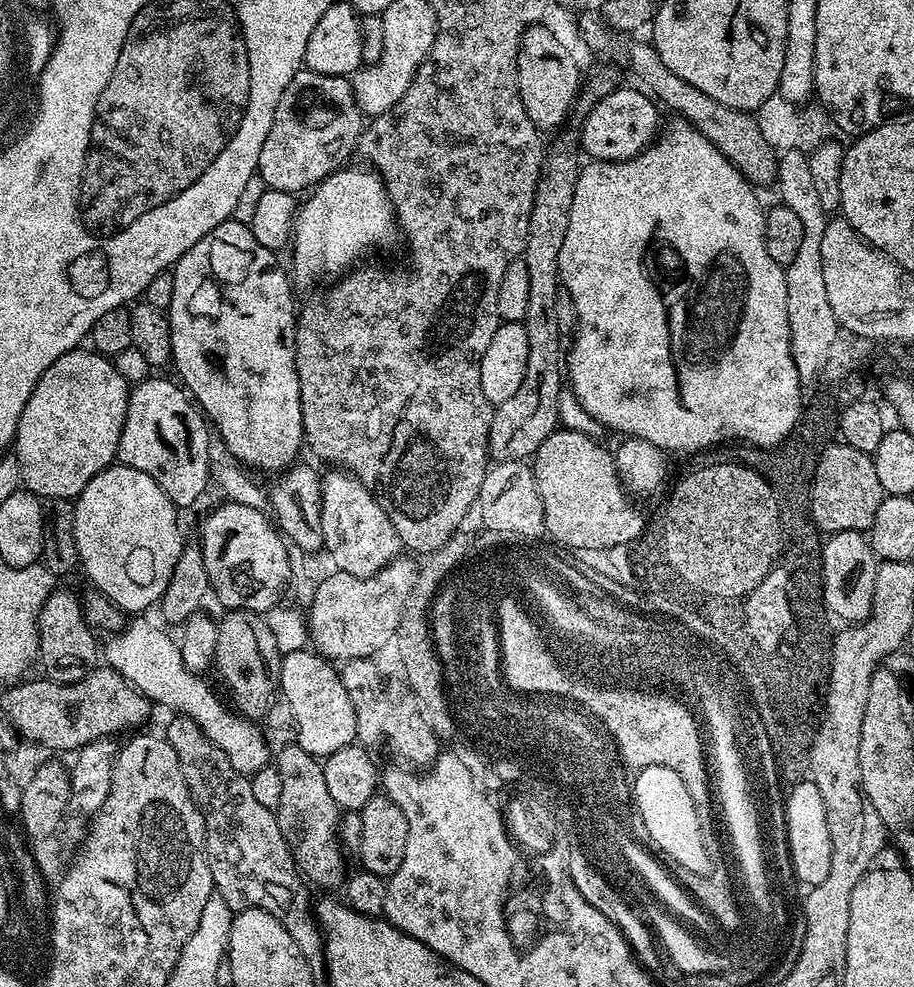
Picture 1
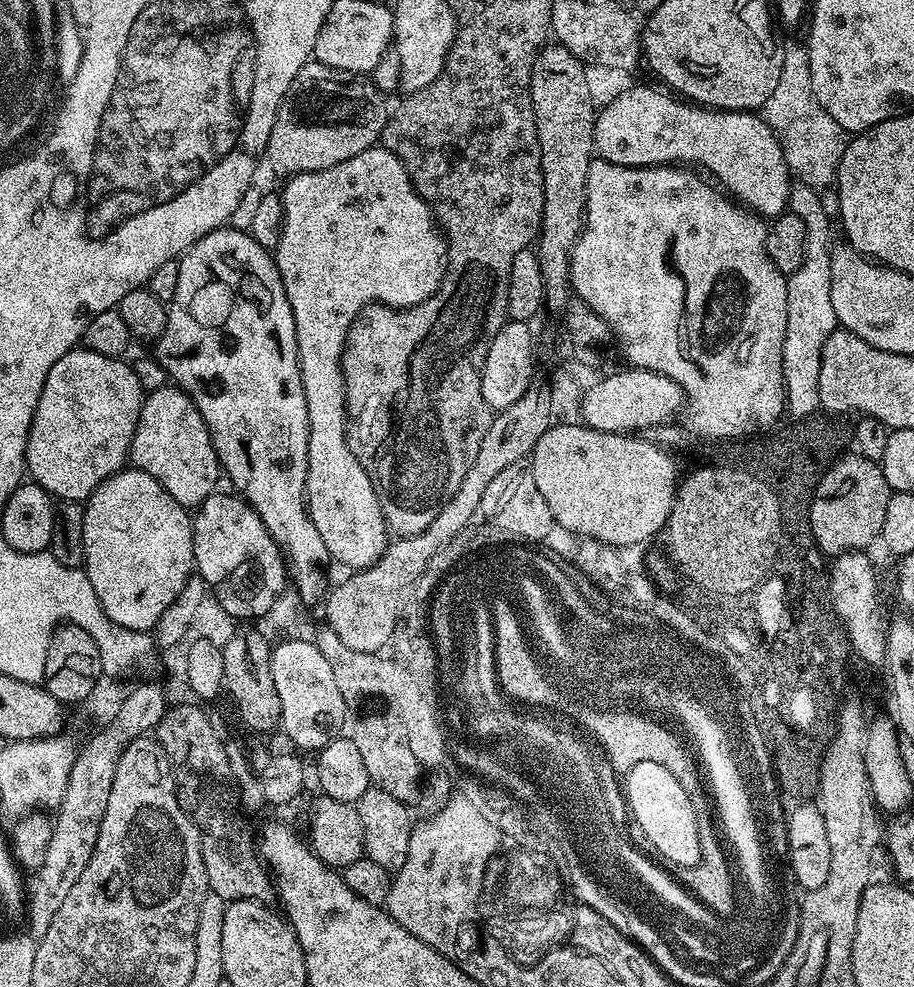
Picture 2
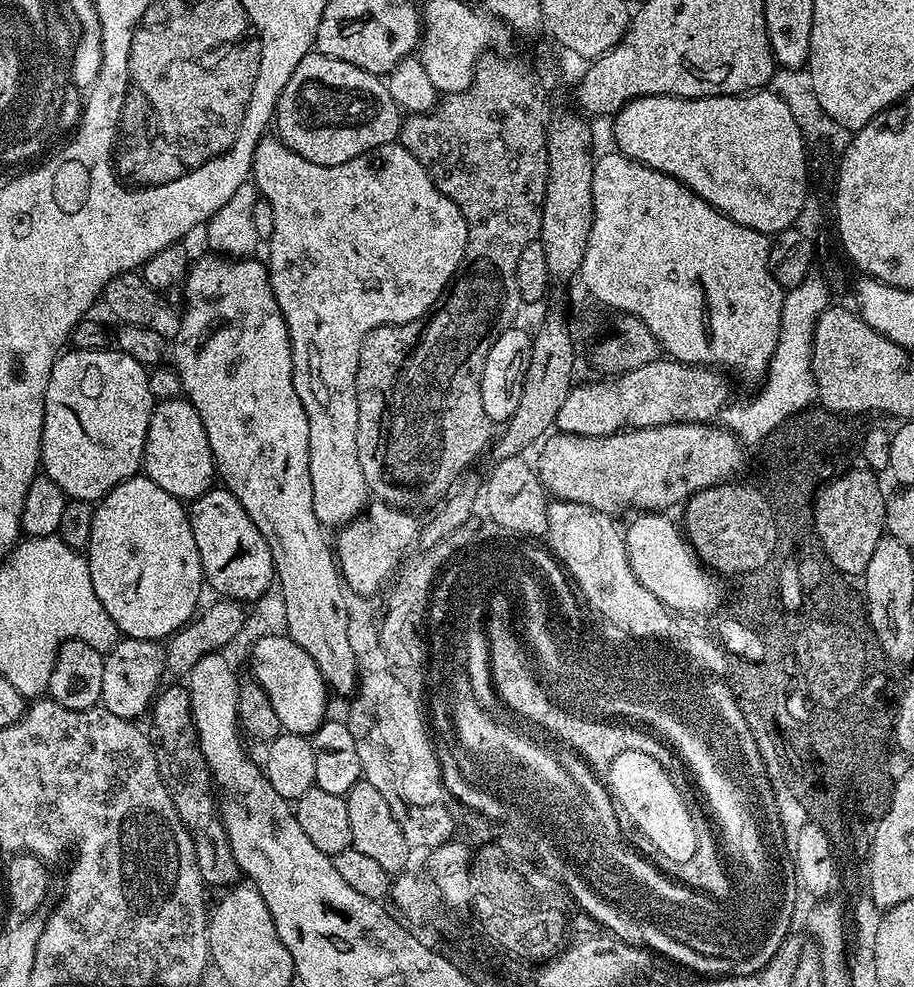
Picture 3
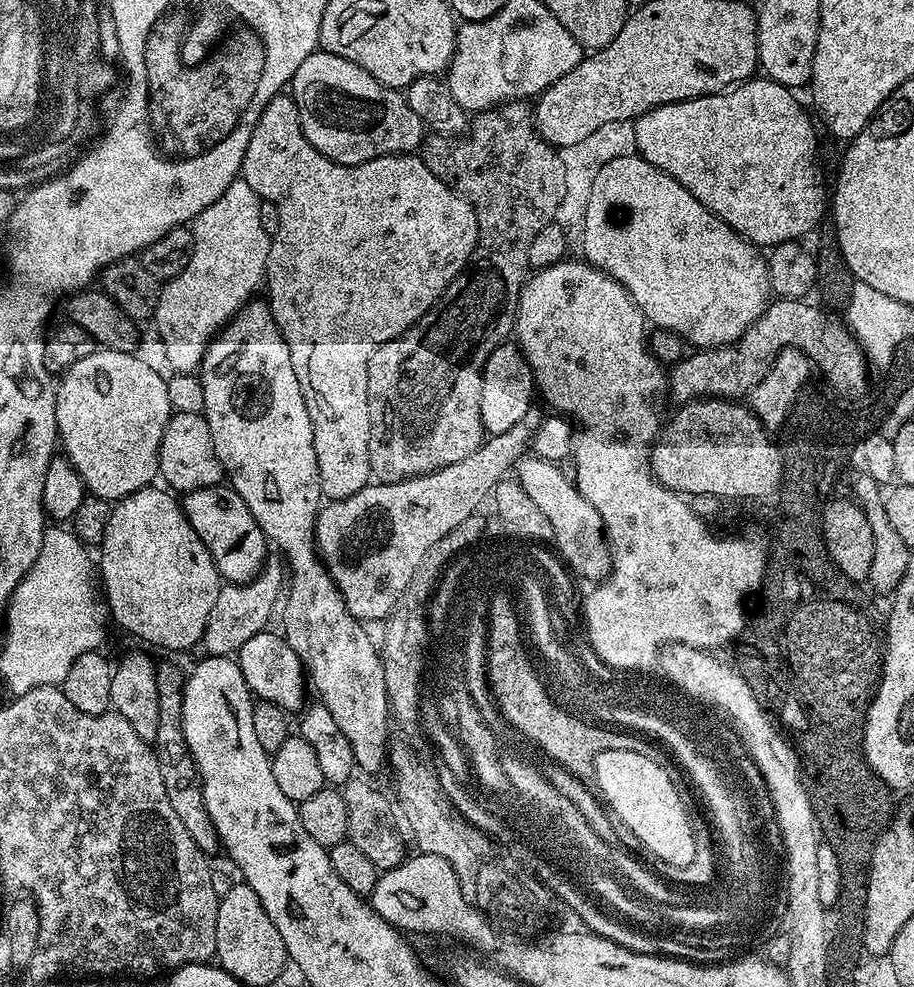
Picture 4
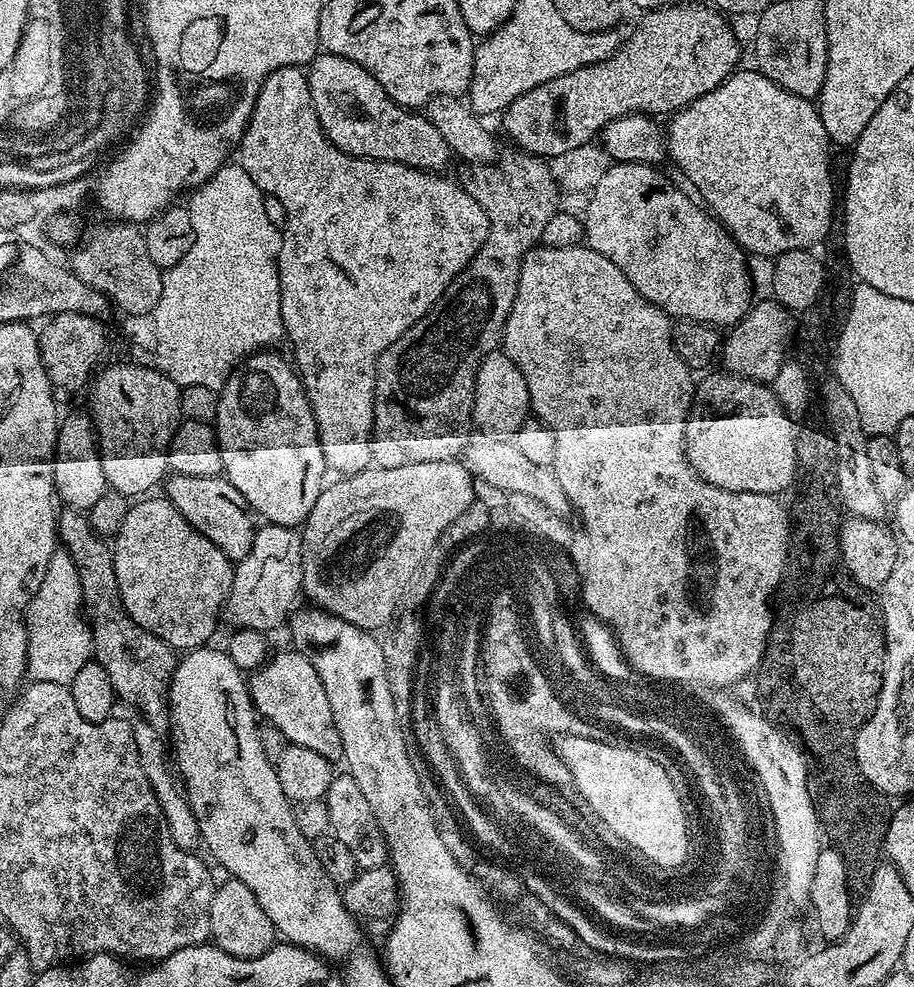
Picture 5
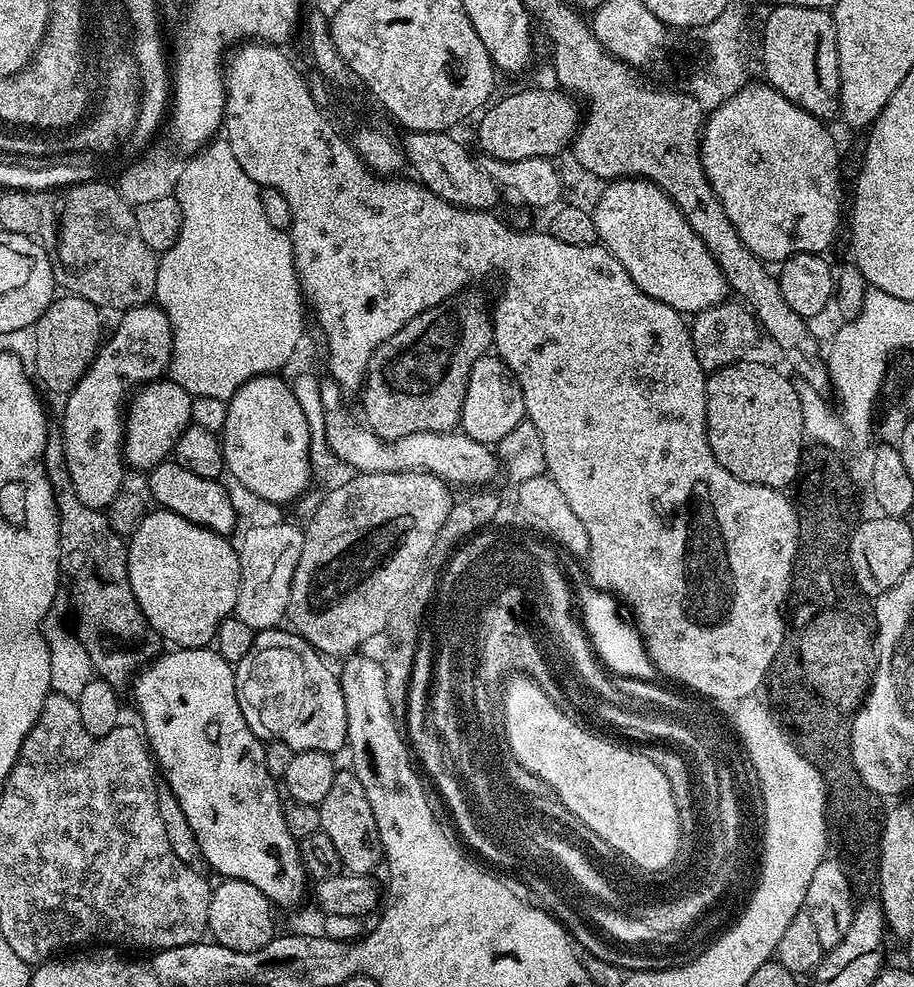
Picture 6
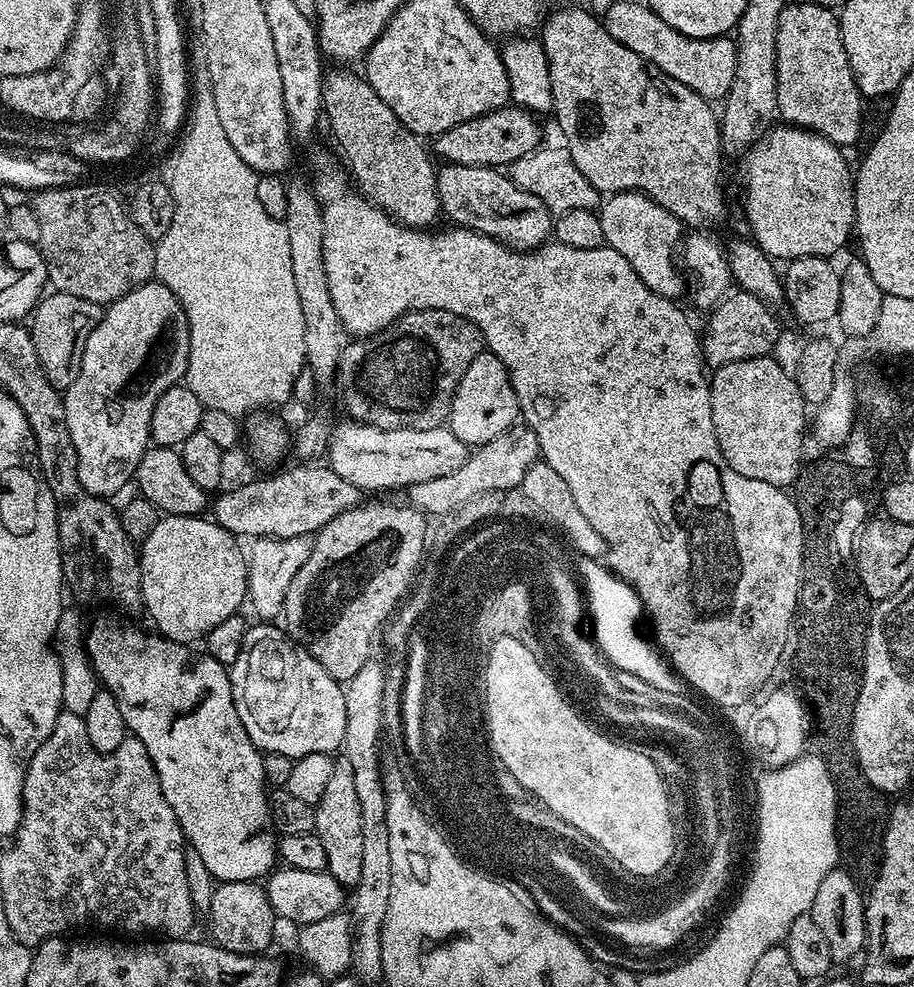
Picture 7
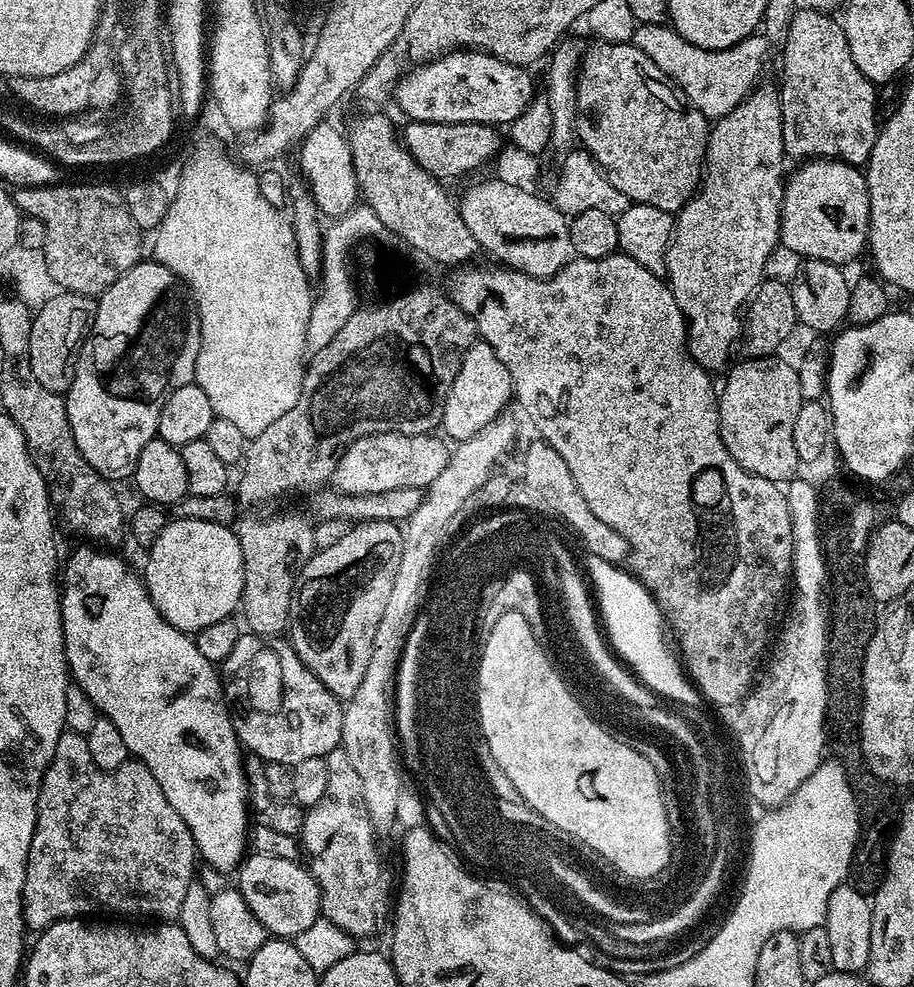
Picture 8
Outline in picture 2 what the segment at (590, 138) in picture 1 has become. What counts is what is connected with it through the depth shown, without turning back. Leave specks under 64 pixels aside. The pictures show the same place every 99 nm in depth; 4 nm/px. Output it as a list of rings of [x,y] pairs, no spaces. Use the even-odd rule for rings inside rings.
[[[628,88],[618,93],[605,108],[599,109],[594,145],[599,159],[631,168],[705,168],[709,172],[707,175],[731,199],[757,216],[775,218],[784,215],[789,207],[794,176],[779,137],[763,116],[752,110],[726,112],[693,106],[656,88]]]

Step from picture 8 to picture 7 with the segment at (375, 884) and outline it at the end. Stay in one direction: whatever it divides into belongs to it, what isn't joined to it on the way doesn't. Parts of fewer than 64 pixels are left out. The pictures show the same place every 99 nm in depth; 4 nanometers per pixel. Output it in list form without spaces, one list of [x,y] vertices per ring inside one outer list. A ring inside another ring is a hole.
[[[340,754],[334,759],[334,774],[322,794],[319,804],[315,805],[315,834],[322,838],[326,849],[328,867],[326,871],[345,886],[355,886],[362,874],[362,814],[358,806],[358,790],[354,790],[354,769],[348,757]]]

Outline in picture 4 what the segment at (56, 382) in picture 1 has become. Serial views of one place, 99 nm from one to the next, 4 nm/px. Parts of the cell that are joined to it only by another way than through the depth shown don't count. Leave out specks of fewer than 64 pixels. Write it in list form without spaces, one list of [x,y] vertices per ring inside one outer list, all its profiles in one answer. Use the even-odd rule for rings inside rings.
[[[97,347],[95,352],[86,354],[86,358],[64,369],[56,384],[56,435],[59,447],[82,478],[85,489],[91,495],[109,502],[149,487],[157,479],[162,434],[173,414],[167,379],[163,375],[160,377],[159,370],[147,364],[136,352]]]

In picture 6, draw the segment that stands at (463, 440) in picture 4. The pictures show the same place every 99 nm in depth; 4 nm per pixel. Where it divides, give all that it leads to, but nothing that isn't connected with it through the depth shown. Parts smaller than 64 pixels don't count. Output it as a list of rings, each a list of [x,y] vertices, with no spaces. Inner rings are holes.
[[[465,290],[450,300],[415,316],[394,338],[382,342],[368,363],[364,377],[363,423],[372,433],[383,440],[398,440],[403,436],[419,432],[451,432],[459,425],[462,402],[466,398],[466,382],[470,382],[470,370],[474,362],[482,358],[493,347],[492,314],[489,305],[476,290]]]

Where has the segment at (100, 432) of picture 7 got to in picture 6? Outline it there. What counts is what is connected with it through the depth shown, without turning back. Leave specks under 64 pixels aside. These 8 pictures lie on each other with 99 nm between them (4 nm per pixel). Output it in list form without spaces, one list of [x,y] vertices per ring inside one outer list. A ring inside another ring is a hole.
[[[155,303],[143,304],[141,308],[130,308],[116,324],[112,337],[105,339],[92,359],[92,365],[86,374],[74,386],[74,390],[67,393],[64,404],[64,457],[70,474],[70,482],[74,482],[74,494],[86,502],[86,506],[108,509],[112,500],[125,487],[124,468],[124,416],[126,401],[130,393],[141,384],[149,384],[152,380],[159,380],[168,371],[168,360],[172,357],[172,327],[162,309]]]

